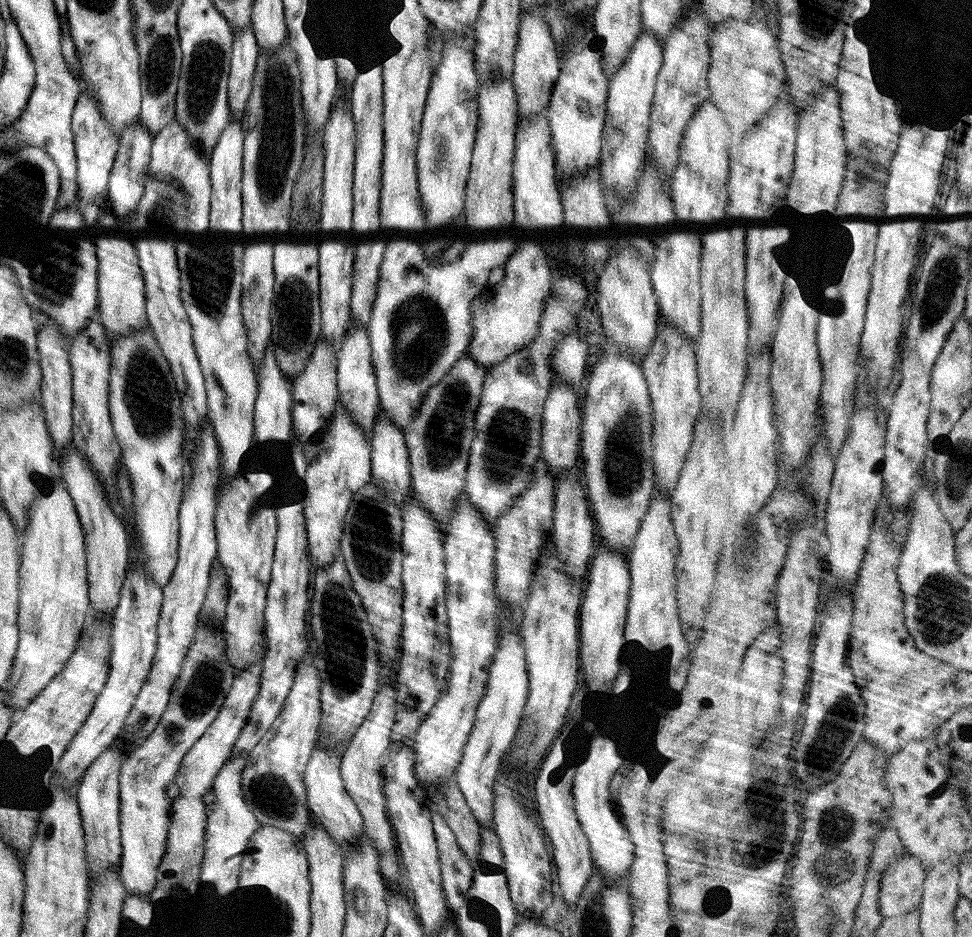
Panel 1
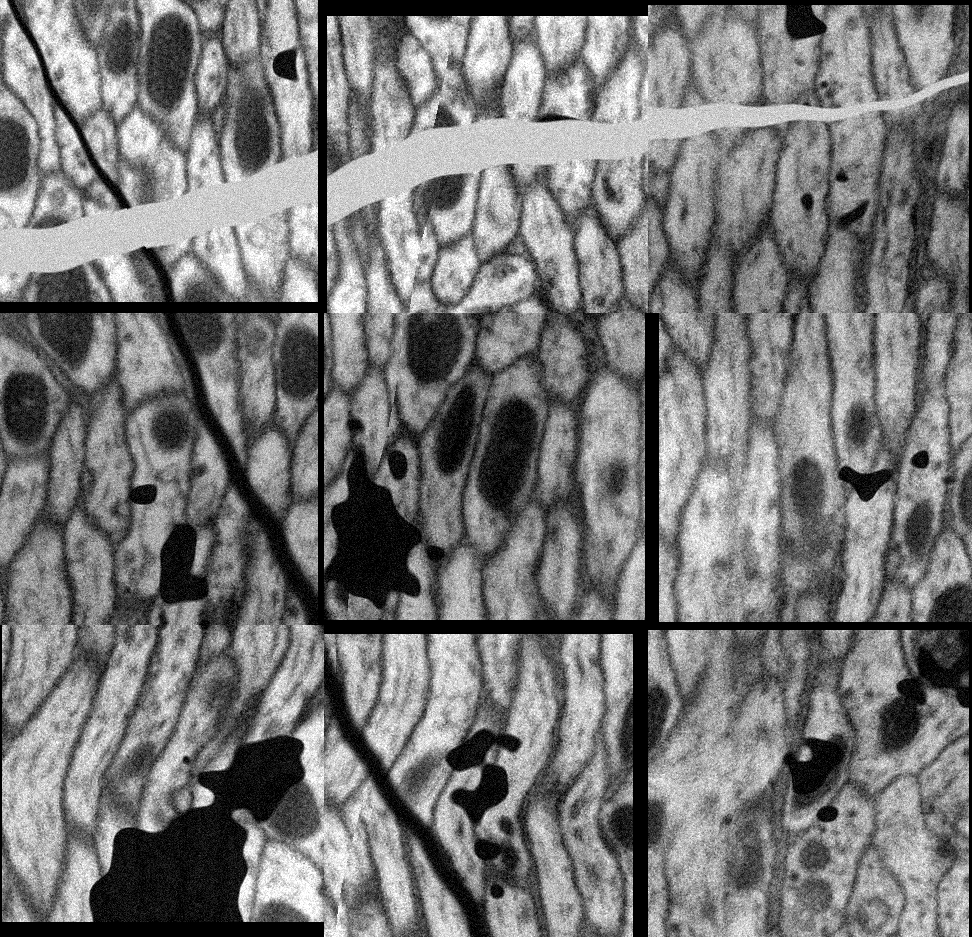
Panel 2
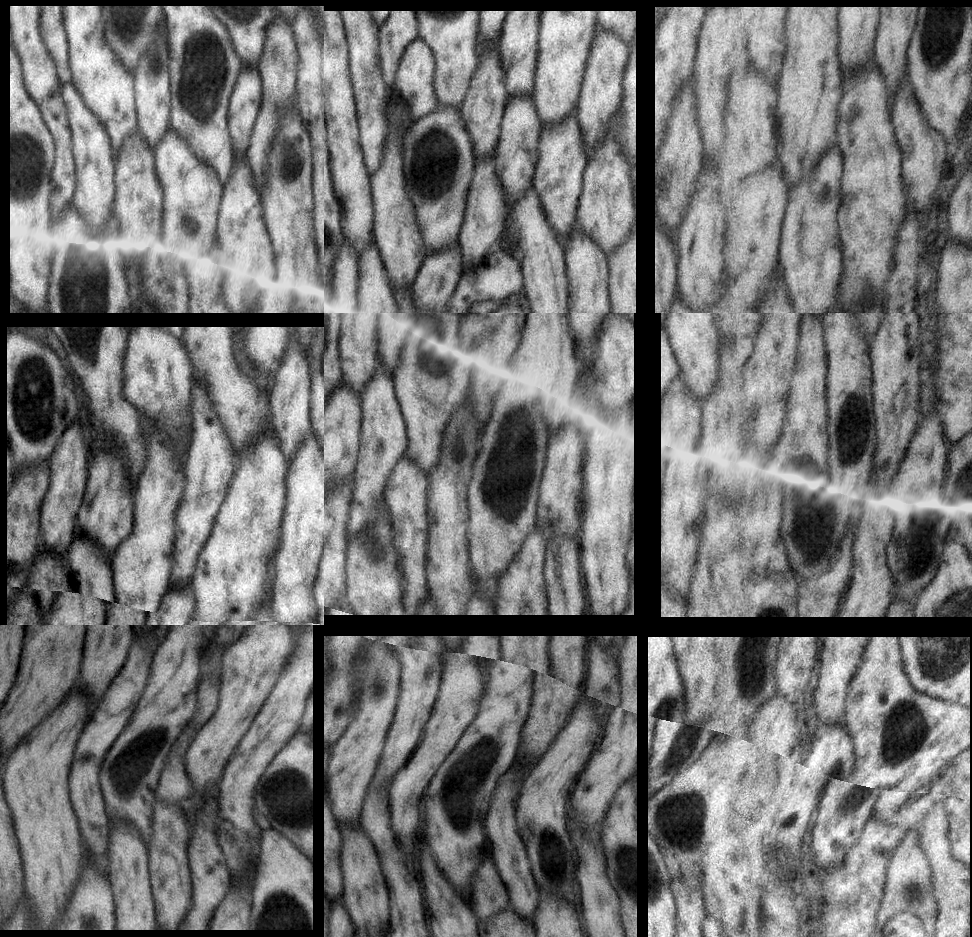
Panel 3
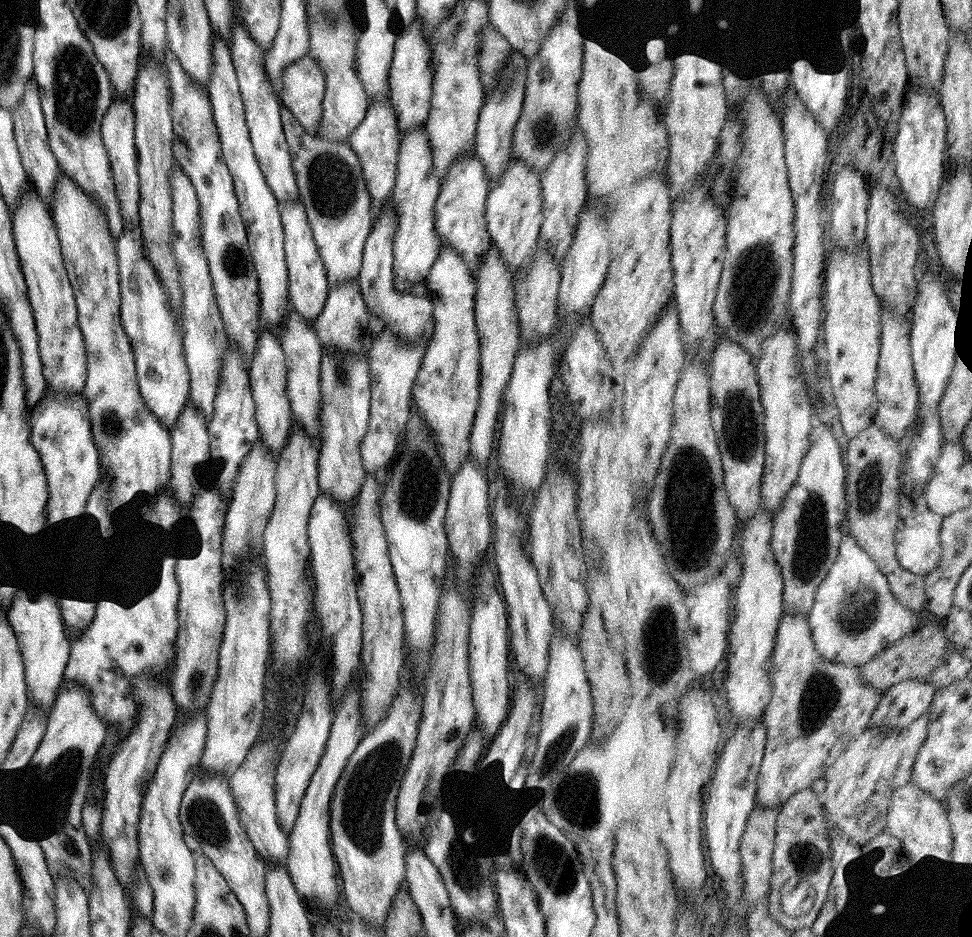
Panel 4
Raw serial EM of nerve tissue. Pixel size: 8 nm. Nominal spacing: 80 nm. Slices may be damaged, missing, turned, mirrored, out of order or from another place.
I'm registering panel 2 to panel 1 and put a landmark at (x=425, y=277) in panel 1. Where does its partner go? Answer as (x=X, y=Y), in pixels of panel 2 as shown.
(x=443, y=309)

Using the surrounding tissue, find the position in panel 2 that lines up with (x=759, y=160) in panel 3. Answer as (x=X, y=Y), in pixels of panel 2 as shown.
(x=746, y=149)

